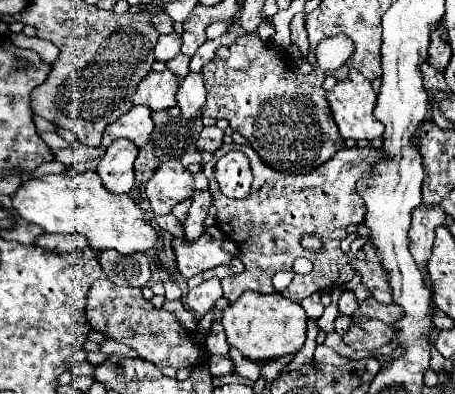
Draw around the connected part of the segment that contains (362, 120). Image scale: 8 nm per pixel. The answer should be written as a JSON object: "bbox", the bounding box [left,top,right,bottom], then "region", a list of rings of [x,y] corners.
{"bbox":[328,70,384,140],"region":[[[350,70],[348,78],[338,82],[330,92],[328,92],[328,102],[330,110],[334,116],[334,122],[342,134],[342,138],[354,138],[354,140],[374,140],[384,134],[384,124],[374,118],[374,108],[376,108],[376,98],[378,94],[372,90],[372,82],[364,78],[358,70]]]}

